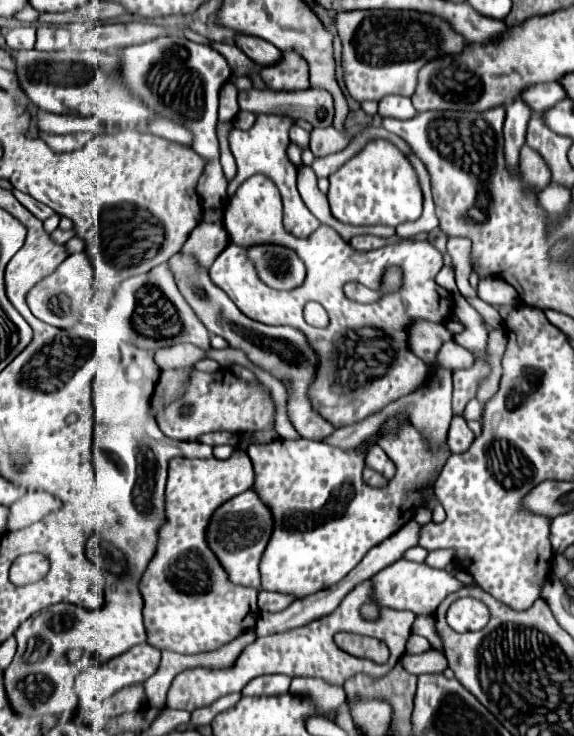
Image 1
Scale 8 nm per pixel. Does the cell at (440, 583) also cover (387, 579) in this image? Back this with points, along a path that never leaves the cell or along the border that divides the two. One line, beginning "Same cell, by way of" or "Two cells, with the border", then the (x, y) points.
Same cell, by way of (413, 580)

